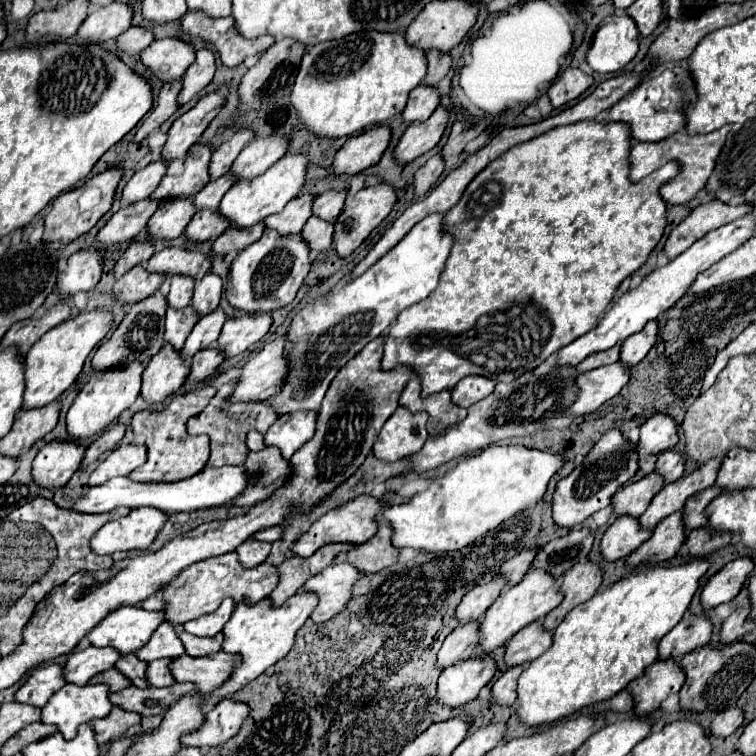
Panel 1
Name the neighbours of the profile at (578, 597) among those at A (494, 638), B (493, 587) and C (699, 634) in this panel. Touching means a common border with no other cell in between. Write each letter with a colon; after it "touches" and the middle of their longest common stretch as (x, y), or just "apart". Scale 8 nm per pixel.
A: touches (560, 602)
B: apart
C: apart

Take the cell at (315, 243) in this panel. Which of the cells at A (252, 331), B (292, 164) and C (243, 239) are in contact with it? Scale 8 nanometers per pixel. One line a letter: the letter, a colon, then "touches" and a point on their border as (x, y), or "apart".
A: apart
B: apart
C: apart

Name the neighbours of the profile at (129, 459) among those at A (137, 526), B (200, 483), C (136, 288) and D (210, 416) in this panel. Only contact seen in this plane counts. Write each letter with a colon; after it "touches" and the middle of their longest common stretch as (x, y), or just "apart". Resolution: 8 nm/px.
A: apart
B: touches (109, 479)
C: apart
D: apart

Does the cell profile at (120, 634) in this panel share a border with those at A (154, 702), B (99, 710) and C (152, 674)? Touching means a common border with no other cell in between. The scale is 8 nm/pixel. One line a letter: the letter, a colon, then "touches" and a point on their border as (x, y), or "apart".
A: apart
B: apart
C: apart

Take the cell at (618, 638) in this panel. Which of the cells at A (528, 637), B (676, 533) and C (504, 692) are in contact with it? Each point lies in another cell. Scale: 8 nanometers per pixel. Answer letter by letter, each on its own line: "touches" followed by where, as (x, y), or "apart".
A: touches (545, 651)
B: touches (658, 563)
C: touches (516, 684)

